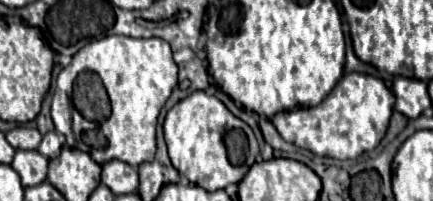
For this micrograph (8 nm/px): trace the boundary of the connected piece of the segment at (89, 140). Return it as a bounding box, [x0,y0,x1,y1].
[52,36,178,166]

